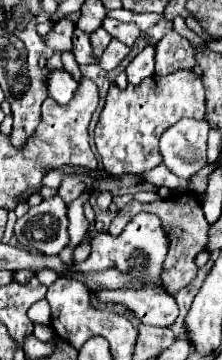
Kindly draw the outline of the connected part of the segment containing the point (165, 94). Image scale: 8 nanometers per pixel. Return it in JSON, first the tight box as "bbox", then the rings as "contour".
{"bbox":[94,70,204,174],"contour":[[[180,70],[168,76],[146,78],[140,86],[128,86],[124,92],[110,86],[106,106],[94,132],[94,144],[108,174],[144,174],[162,162],[158,138],[180,118],[204,120],[204,86],[192,70]]]}

